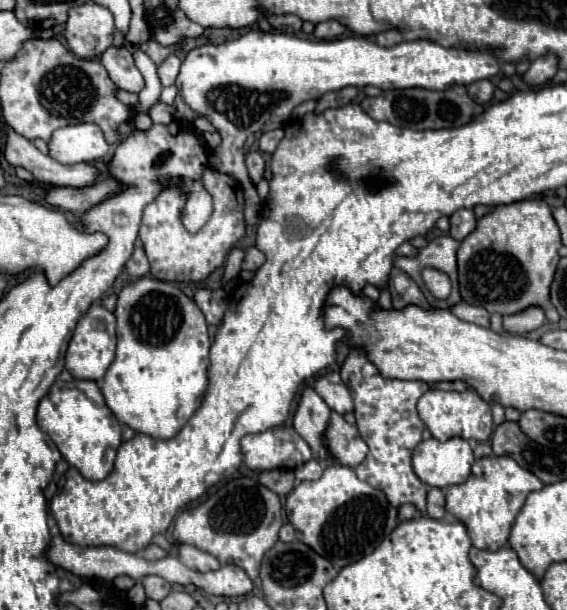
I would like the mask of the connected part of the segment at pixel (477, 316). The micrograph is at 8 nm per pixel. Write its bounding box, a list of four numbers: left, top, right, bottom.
[449,302,489,326]

